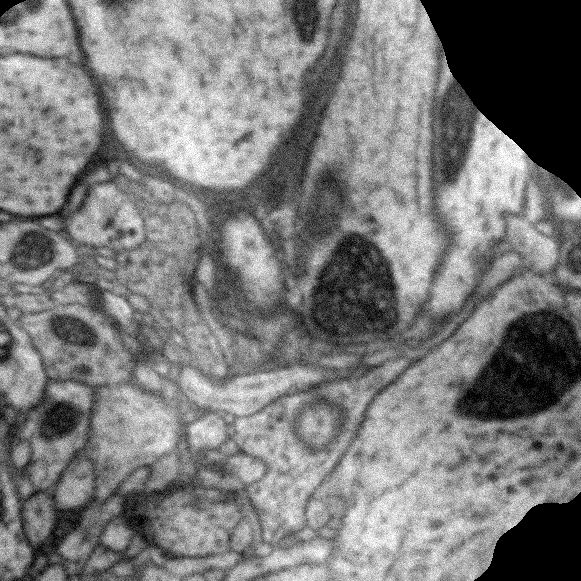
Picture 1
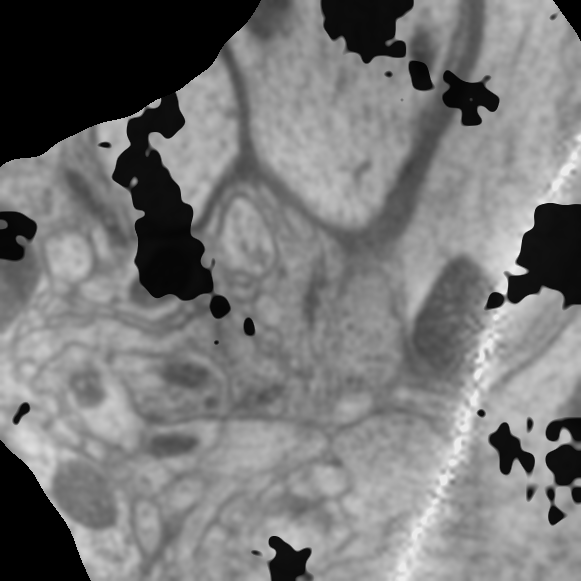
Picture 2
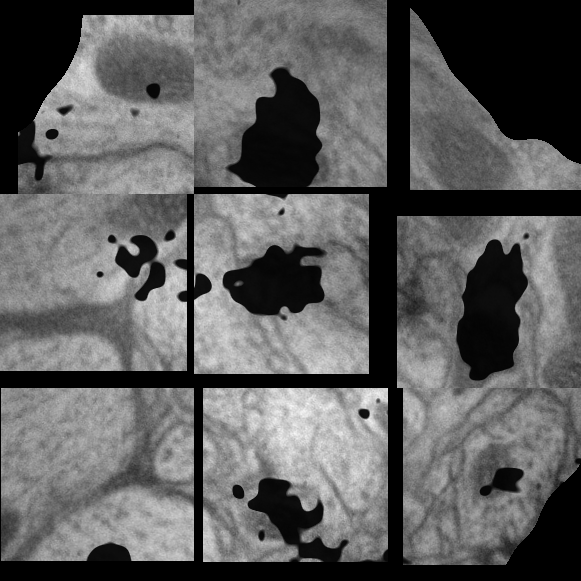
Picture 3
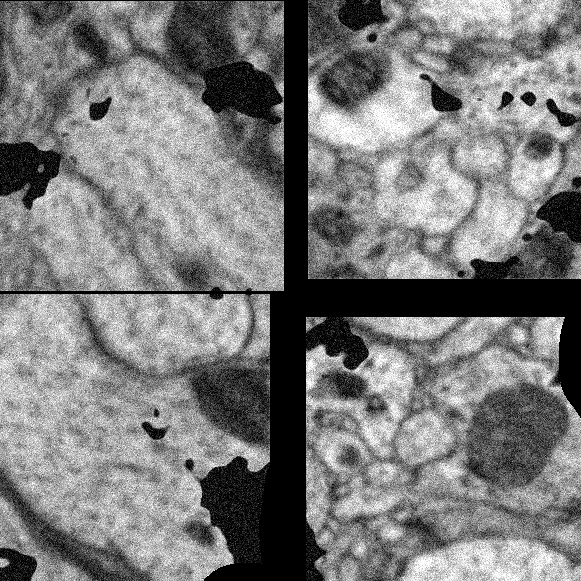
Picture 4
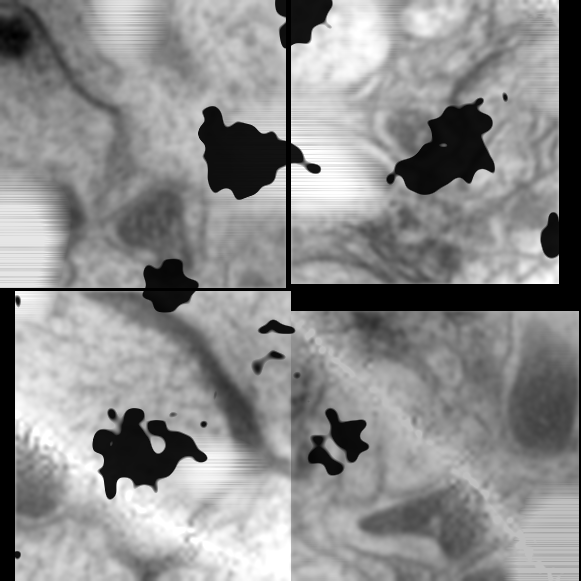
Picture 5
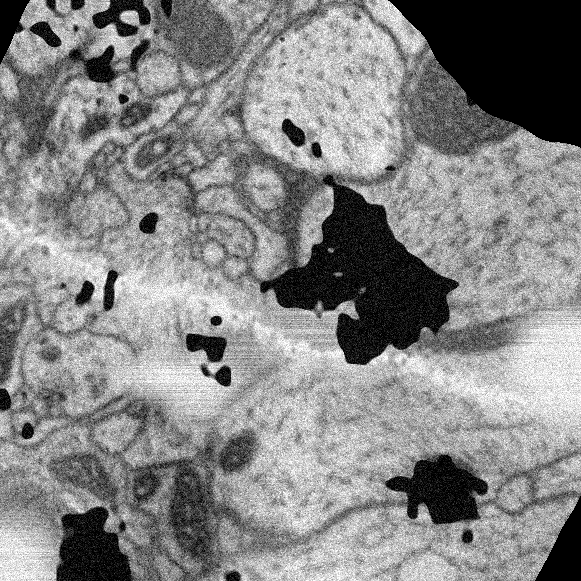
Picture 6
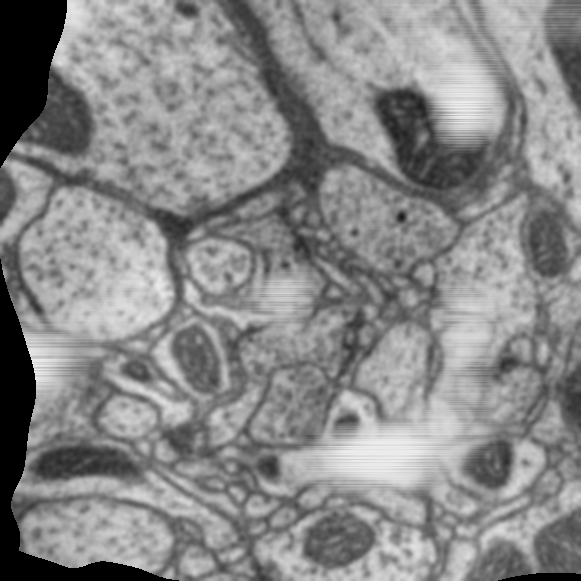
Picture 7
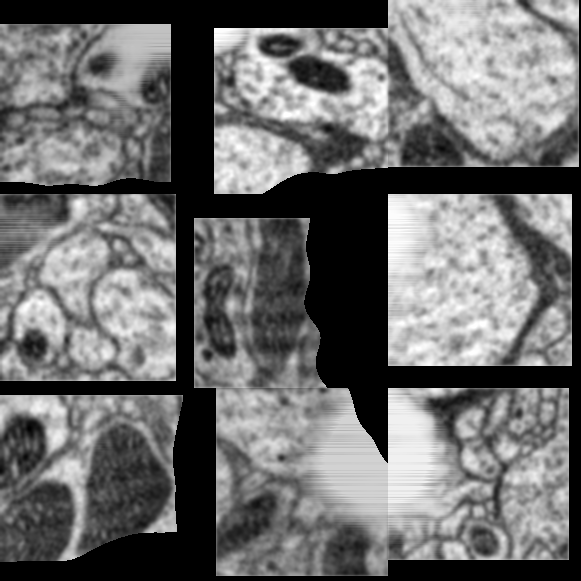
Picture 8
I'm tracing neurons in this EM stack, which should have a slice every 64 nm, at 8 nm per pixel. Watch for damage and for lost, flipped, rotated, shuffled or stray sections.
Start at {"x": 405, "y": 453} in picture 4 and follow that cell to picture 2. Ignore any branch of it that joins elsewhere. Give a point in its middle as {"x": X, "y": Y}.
{"x": 68, "y": 255}

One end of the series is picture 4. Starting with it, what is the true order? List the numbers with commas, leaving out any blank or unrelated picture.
4, 8, 6, 5, 3, 7, 2, 1

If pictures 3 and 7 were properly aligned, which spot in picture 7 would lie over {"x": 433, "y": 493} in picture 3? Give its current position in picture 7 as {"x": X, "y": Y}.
{"x": 300, "y": 495}

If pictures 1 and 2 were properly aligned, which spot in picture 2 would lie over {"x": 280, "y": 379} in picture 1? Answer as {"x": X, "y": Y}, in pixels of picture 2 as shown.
{"x": 380, "y": 396}

